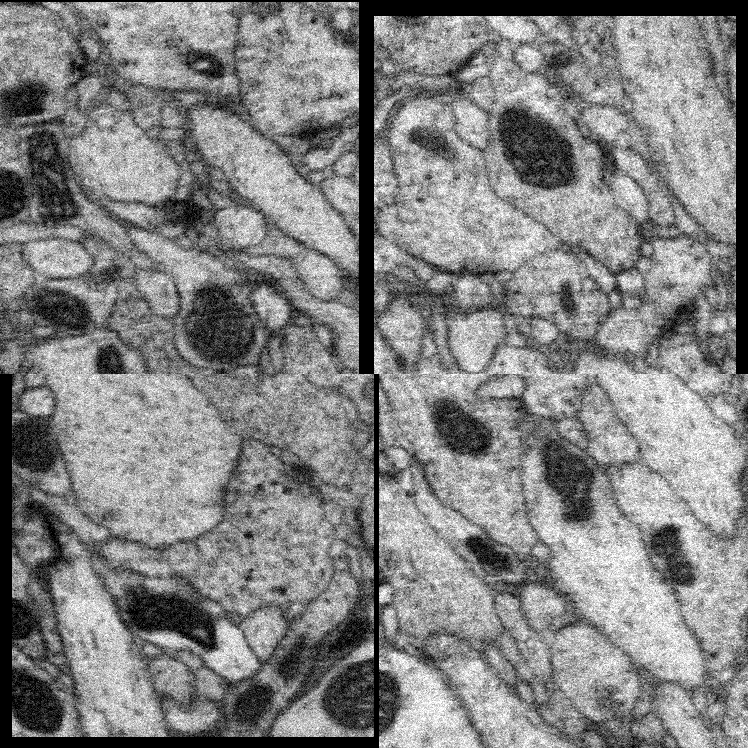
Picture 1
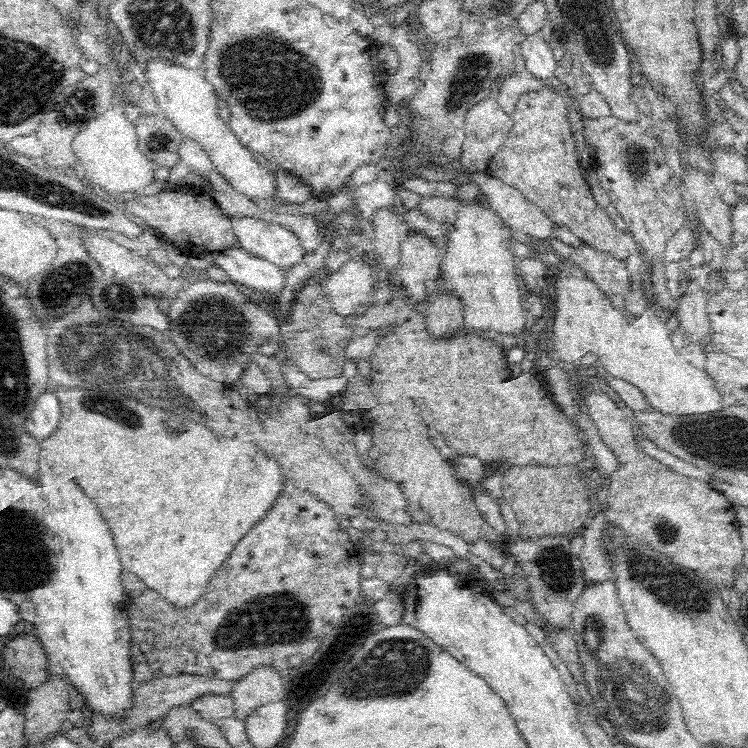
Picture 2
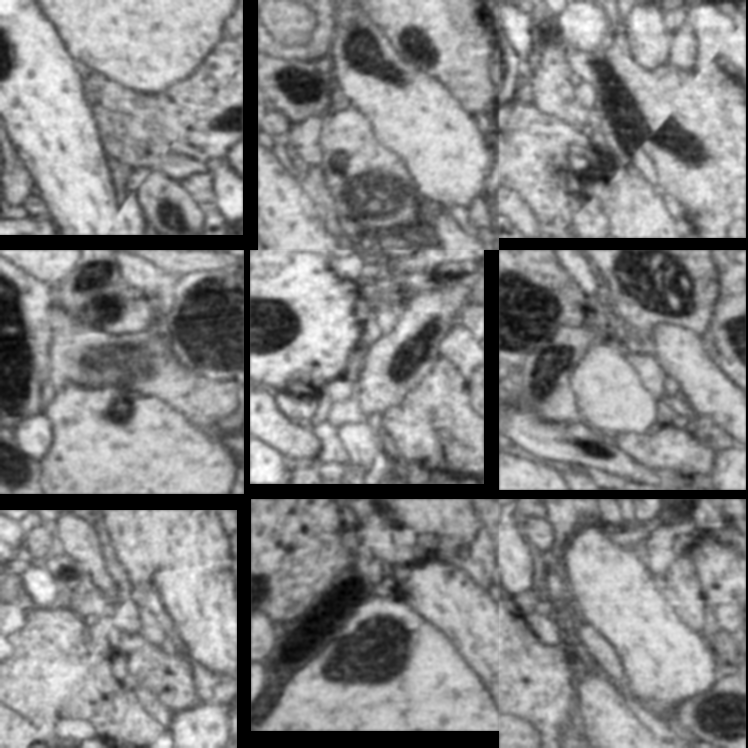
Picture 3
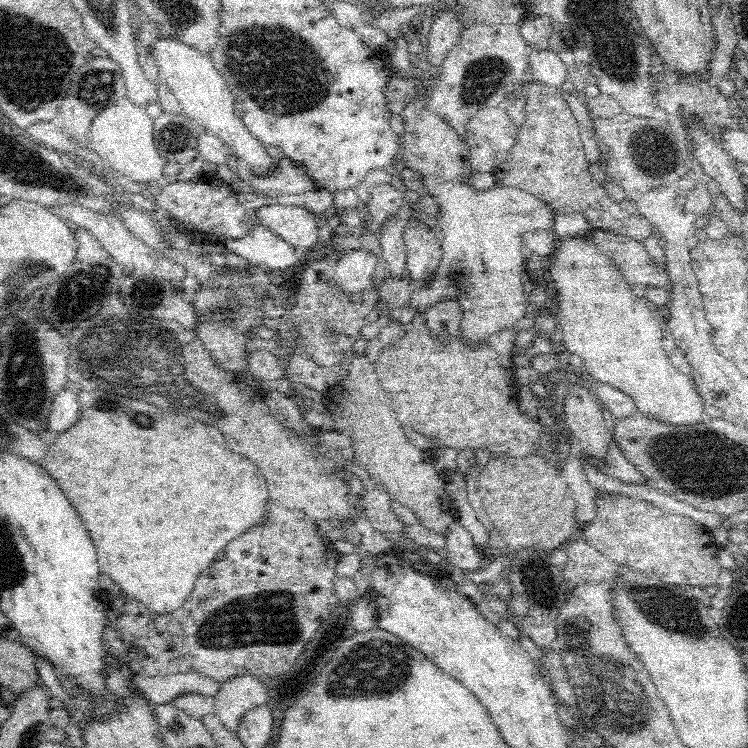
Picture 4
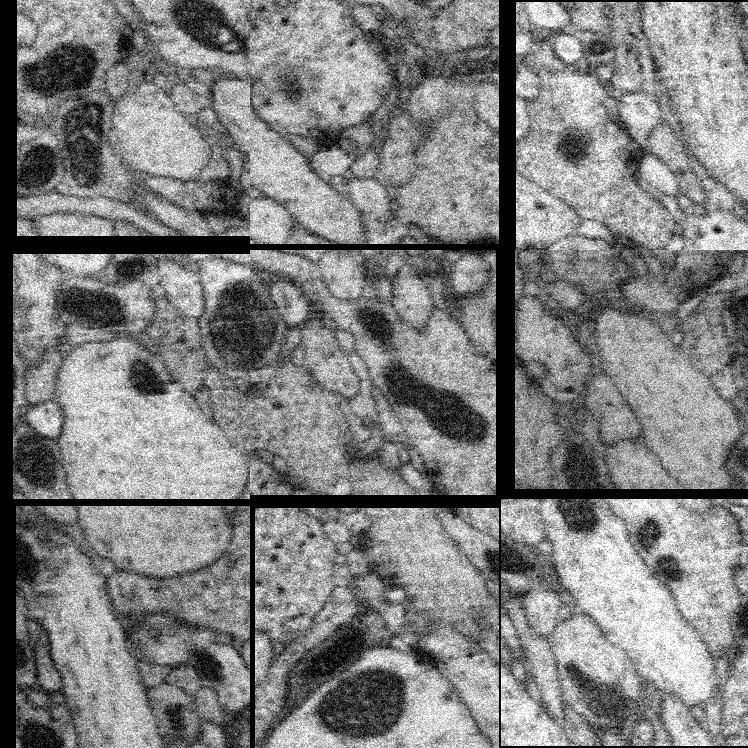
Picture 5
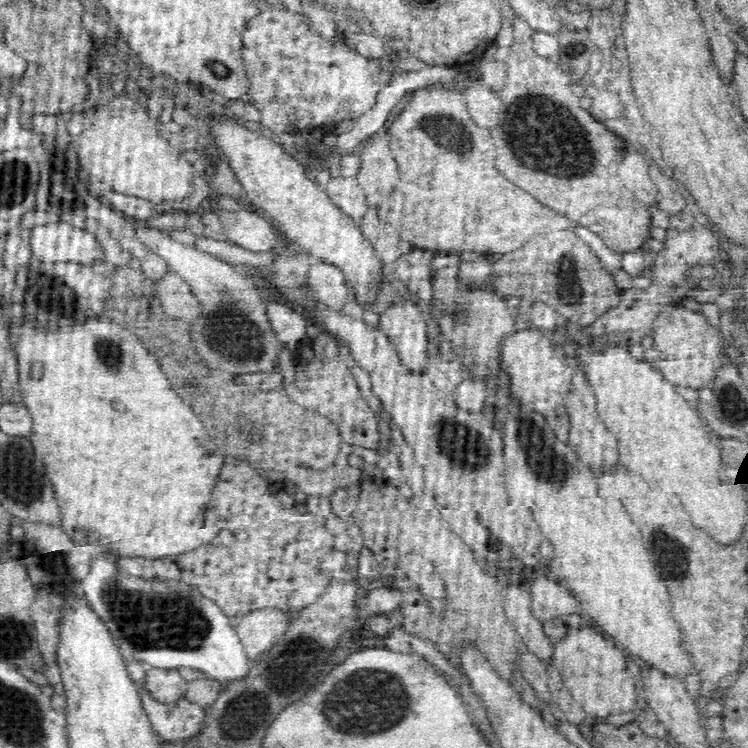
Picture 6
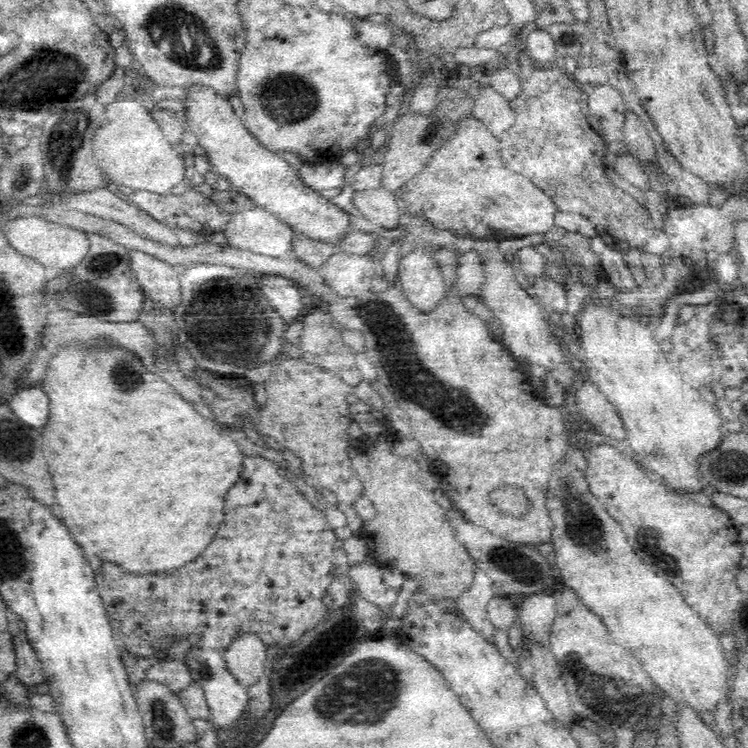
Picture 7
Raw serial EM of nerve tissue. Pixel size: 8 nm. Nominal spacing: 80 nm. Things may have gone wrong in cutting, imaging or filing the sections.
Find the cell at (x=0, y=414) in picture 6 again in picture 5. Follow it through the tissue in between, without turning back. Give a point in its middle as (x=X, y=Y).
(x=47, y=419)

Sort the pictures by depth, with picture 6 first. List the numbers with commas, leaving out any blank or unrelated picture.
6, 1, 5, 7, 3, 2, 4

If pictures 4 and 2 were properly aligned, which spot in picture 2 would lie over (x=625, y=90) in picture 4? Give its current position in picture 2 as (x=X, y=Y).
(x=609, y=89)

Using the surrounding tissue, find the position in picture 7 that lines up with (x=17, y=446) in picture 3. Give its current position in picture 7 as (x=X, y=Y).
(x=19, y=416)

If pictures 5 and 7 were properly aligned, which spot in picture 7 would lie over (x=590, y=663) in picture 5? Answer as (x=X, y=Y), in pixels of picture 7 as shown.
(x=590, y=661)

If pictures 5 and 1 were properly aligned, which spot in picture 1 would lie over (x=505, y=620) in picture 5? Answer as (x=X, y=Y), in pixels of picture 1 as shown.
(x=501, y=623)

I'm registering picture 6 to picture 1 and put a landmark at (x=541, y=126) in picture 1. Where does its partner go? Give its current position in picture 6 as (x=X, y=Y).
(x=551, y=112)

